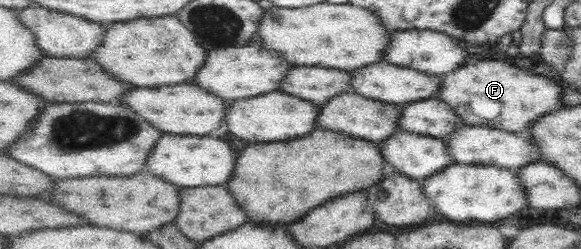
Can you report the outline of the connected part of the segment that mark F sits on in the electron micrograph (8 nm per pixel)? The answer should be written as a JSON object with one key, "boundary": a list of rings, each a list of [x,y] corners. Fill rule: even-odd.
{"boundary":[[[483,59],[477,63],[467,62],[457,72],[447,74],[442,78],[442,87],[437,99],[446,101],[462,119],[463,124],[487,126],[520,135],[527,134],[534,126],[534,121],[540,117],[562,108],[561,85],[557,81],[547,79],[547,75],[533,75],[521,67],[495,59]]]}

